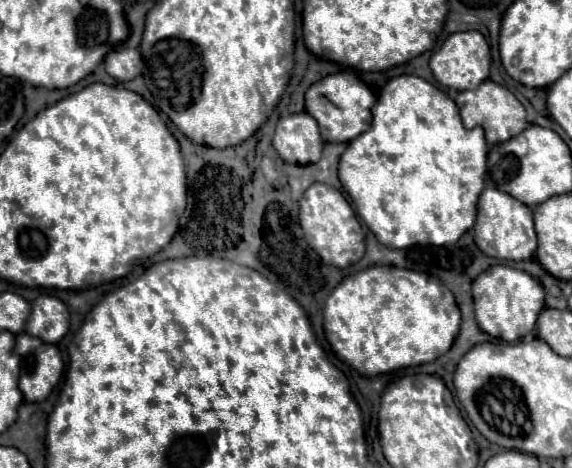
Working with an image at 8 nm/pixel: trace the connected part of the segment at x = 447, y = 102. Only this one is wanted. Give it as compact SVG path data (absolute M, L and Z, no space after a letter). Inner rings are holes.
M416 75L390 79L372 107L372 127L352 139L340 157L338 177L361 222L392 249L412 245L454 245L476 221L476 201L485 187L488 145L482 129L466 129L456 103Z

